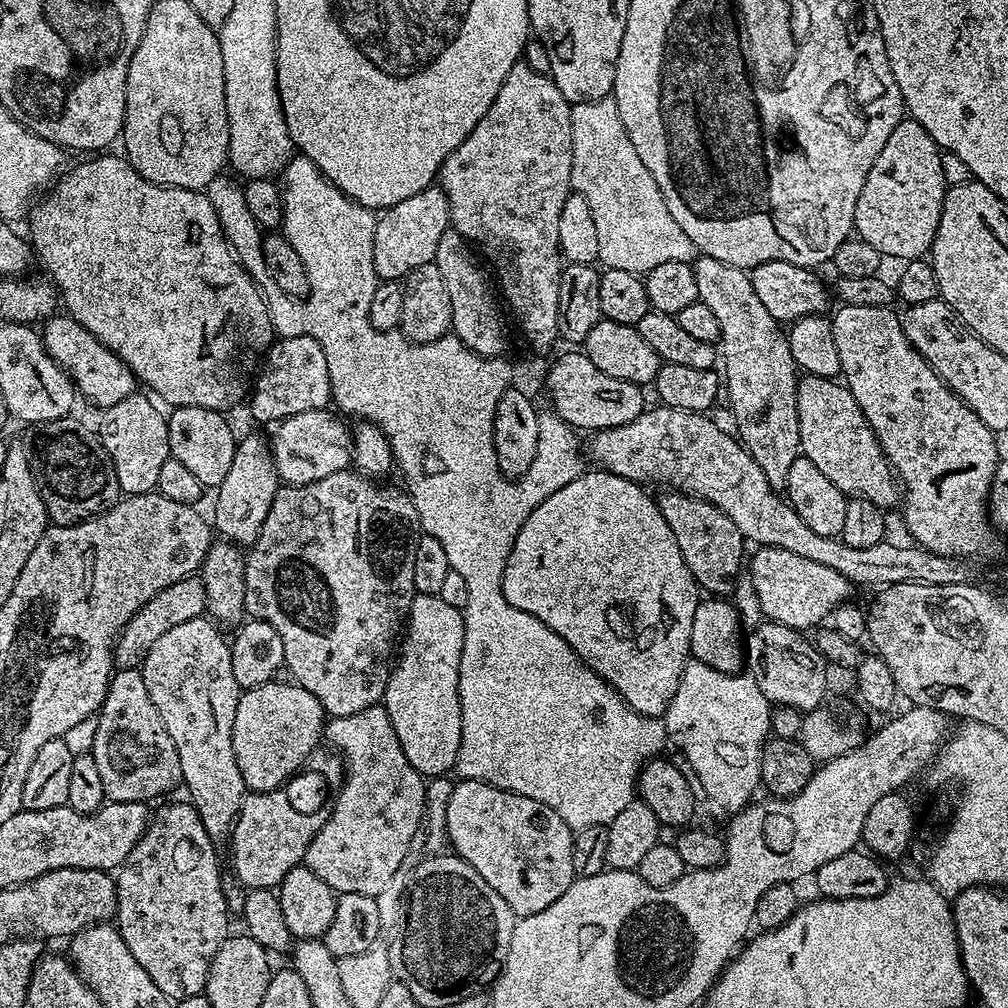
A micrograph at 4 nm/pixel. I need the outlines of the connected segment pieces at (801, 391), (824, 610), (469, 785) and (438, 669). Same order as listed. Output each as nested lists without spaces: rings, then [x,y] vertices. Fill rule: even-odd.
[[[804,374],[796,381],[796,401],[802,455],[849,497],[866,498],[881,510],[897,507],[902,500],[901,485],[848,385],[836,378],[823,380]]]
[[[765,545],[754,551],[748,583],[756,596],[757,609],[765,619],[804,632],[821,625],[833,609],[839,608],[849,599],[852,585],[836,570],[820,562],[813,562],[810,558],[799,557],[784,547]]]
[[[461,779],[454,784],[453,794],[446,805],[445,830],[447,843],[452,844],[451,851],[474,866],[474,870],[478,870],[478,874],[498,890],[506,906],[510,906],[517,917],[533,916],[538,914],[538,910],[546,910],[546,906],[550,906],[550,902],[558,902],[572,881],[577,879],[572,853],[574,830],[562,822],[550,806],[534,802],[534,798],[507,792],[481,780]]]
[[[417,594],[408,611],[406,635],[399,645],[398,659],[386,682],[382,703],[390,714],[398,742],[402,742],[402,754],[425,778],[443,776],[456,767],[462,742],[458,678],[463,645],[463,611],[442,602],[440,595]]]

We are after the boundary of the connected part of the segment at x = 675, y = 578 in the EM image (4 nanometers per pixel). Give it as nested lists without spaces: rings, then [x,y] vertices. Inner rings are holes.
[[[603,470],[585,471],[574,482],[562,486],[555,494],[550,494],[542,506],[538,506],[526,518],[522,530],[518,530],[514,546],[510,550],[510,558],[506,558],[506,570],[502,570],[502,594],[510,606],[518,606],[518,610],[526,610],[526,614],[534,614],[554,634],[558,634],[578,654],[578,658],[590,670],[594,670],[612,686],[639,716],[663,717],[665,710],[674,698],[674,690],[678,690],[678,682],[682,678],[684,665],[690,659],[691,627],[694,624],[694,612],[702,599],[701,589],[690,574],[682,554],[678,550],[678,538],[674,538],[674,530],[666,526],[666,518],[662,518],[662,510],[655,499],[647,496],[645,489],[633,480],[616,476]]]

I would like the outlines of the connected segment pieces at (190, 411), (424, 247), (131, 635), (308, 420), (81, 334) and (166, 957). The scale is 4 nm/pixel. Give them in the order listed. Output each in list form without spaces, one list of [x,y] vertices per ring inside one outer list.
[[[202,406],[172,408],[166,416],[171,459],[188,467],[198,477],[198,482],[202,482],[208,490],[220,487],[230,471],[230,465],[234,463],[238,436],[232,433],[228,418],[225,413],[206,410]]]
[[[438,186],[383,209],[374,230],[374,266],[380,280],[403,281],[418,266],[433,263],[442,234],[450,227],[450,206],[446,194]]]
[[[193,574],[174,582],[174,586],[166,586],[166,590],[154,594],[154,598],[150,598],[150,602],[146,602],[130,622],[126,622],[114,645],[115,667],[140,668],[146,654],[150,654],[154,642],[158,642],[162,634],[174,630],[174,626],[182,626],[182,622],[190,622],[190,618],[205,615],[207,607],[206,586],[202,586],[199,575]]]
[[[320,408],[308,410],[306,414],[294,414],[275,425],[276,433],[270,436],[270,447],[276,472],[285,485],[309,484],[318,482],[318,478],[330,478],[330,474],[349,471],[353,463],[354,432],[343,422],[335,411]]]
[[[57,314],[48,317],[43,321],[42,335],[50,358],[54,358],[57,366],[72,379],[77,393],[97,404],[97,409],[114,406],[114,402],[122,402],[122,398],[137,391],[138,381],[130,366],[126,366],[114,350],[102,346],[102,342],[98,342],[98,338],[94,338],[94,334],[90,334],[90,330],[86,330],[86,326],[79,324],[73,316]]]
[[[191,803],[164,804],[157,812],[155,809],[151,813],[147,830],[142,834],[138,846],[134,846],[134,850],[130,850],[130,854],[120,865],[118,875],[115,877],[117,892],[115,923],[119,927],[126,946],[130,946],[130,954],[134,954],[135,960],[142,965],[142,970],[146,970],[146,974],[150,974],[154,986],[158,986],[158,990],[162,990],[162,994],[166,994],[169,1000],[173,1002],[185,1000],[191,996],[199,996],[203,993],[210,974],[210,966],[214,962],[214,954],[222,946],[222,942],[227,940],[230,935],[230,929],[228,929],[230,909],[228,899],[224,893],[225,881],[220,880],[220,860],[216,857],[215,847],[217,848],[217,845],[214,843],[212,836],[206,834],[206,826],[202,826],[202,818],[198,818],[196,809],[192,807]]]

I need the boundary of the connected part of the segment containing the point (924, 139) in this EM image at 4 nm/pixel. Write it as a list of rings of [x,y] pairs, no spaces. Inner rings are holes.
[[[905,118],[898,126],[894,126],[894,134],[886,138],[882,154],[874,158],[874,166],[870,166],[870,174],[866,174],[866,186],[862,186],[862,194],[858,194],[854,232],[859,239],[870,242],[870,246],[874,246],[881,257],[893,256],[899,262],[907,262],[921,259],[931,249],[934,234],[938,230],[938,218],[942,218],[942,202],[946,191],[941,151],[934,138],[922,130],[917,120]]]

